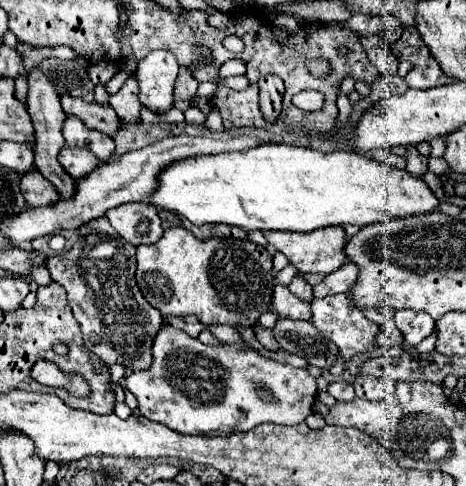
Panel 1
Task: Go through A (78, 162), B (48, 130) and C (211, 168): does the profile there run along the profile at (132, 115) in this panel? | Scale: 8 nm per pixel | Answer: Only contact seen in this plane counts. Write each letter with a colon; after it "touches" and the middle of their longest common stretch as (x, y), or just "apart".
A: apart
B: apart
C: apart

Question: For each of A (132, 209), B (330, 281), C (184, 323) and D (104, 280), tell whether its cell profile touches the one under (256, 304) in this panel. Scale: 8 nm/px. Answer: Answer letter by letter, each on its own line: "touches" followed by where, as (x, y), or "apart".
A: touches (151, 243)
B: apart
C: touches (190, 315)
D: touches (139, 287)

